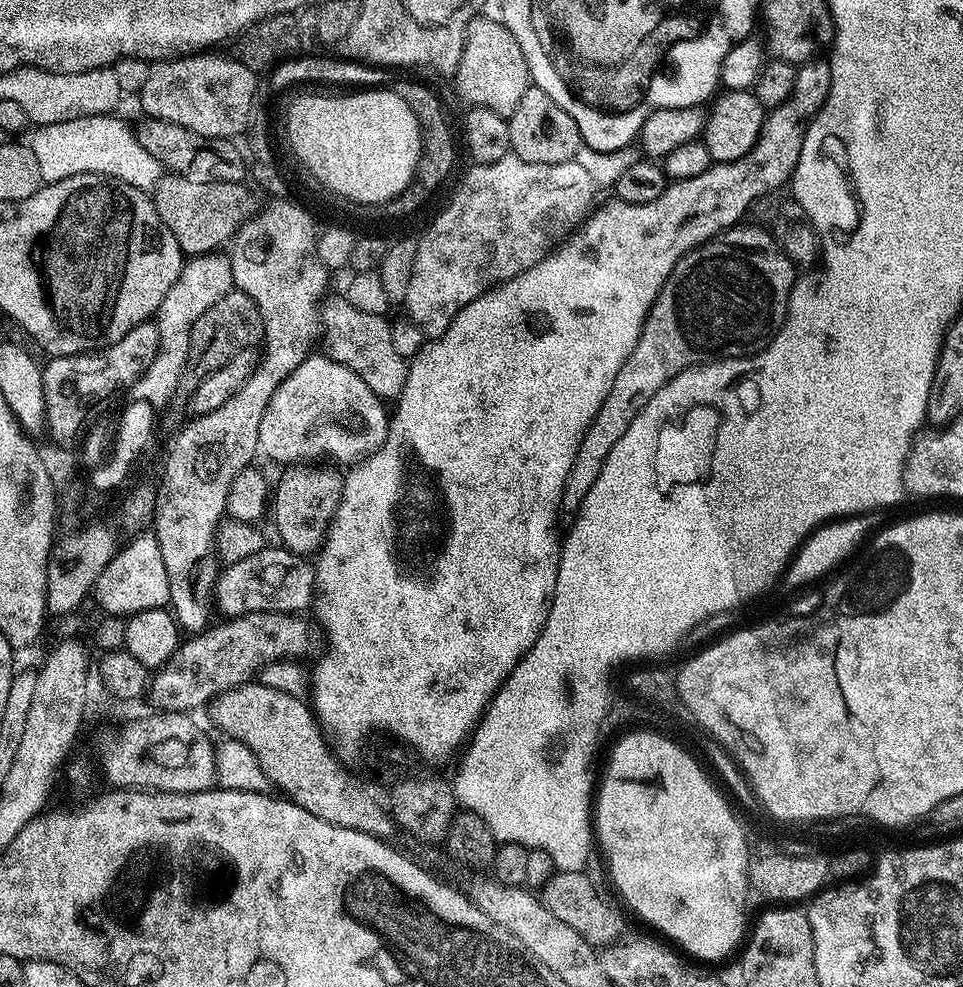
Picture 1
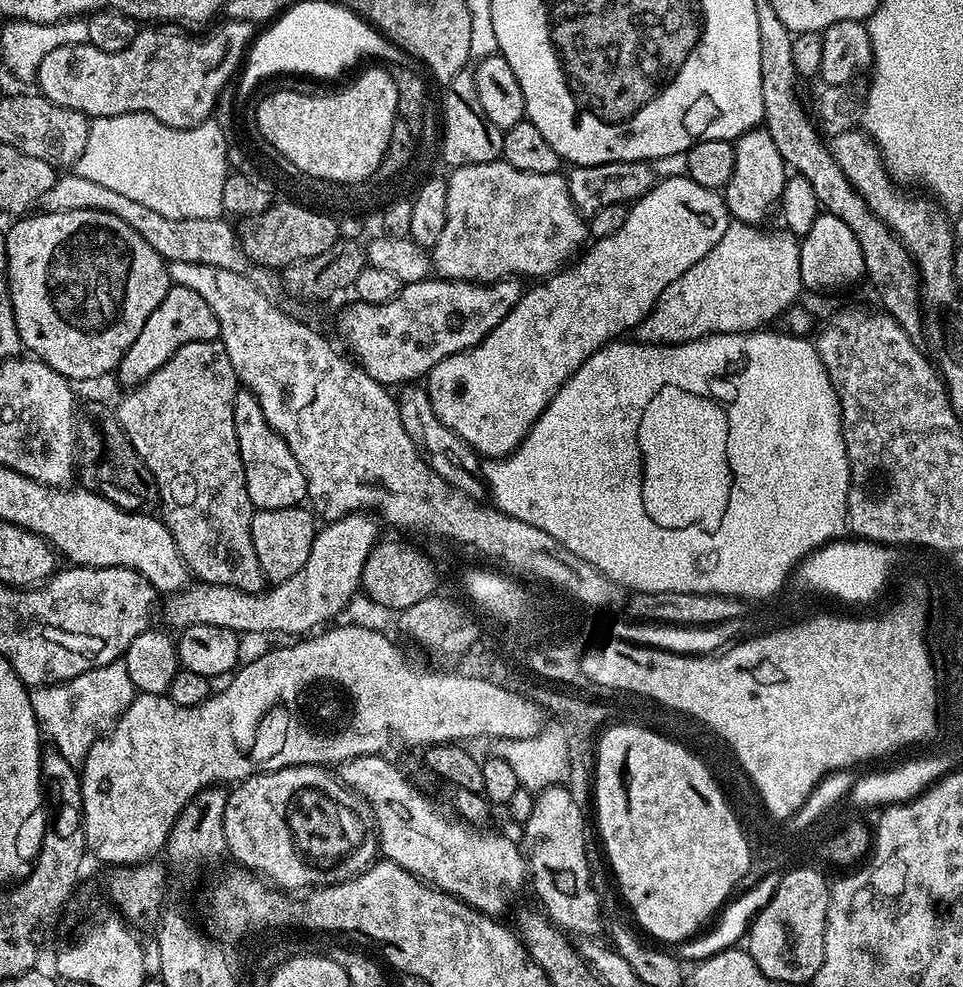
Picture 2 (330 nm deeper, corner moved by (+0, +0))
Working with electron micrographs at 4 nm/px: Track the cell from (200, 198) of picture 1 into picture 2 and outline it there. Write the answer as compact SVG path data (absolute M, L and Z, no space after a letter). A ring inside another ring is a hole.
M297 202L282 203L272 203L262 214L245 216L238 224L240 248L248 261L264 270L283 270L299 260L314 258L314 254L330 250L342 236L327 213Z

